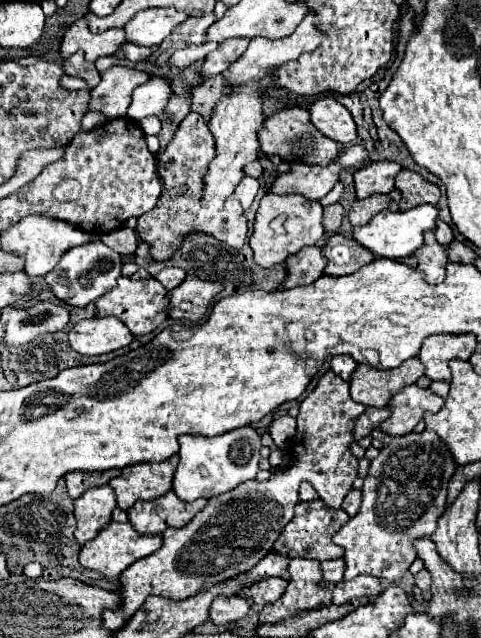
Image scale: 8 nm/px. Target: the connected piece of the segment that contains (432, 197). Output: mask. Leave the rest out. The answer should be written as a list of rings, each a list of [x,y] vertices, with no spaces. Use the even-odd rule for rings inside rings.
[[[401,170],[395,178],[395,186],[401,190],[403,198],[399,202],[399,210],[411,210],[413,206],[419,204],[437,204],[441,198],[441,192],[435,184],[427,182],[425,178],[421,178],[417,172],[411,170]]]

